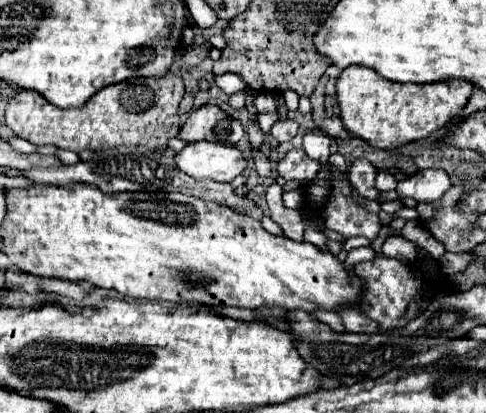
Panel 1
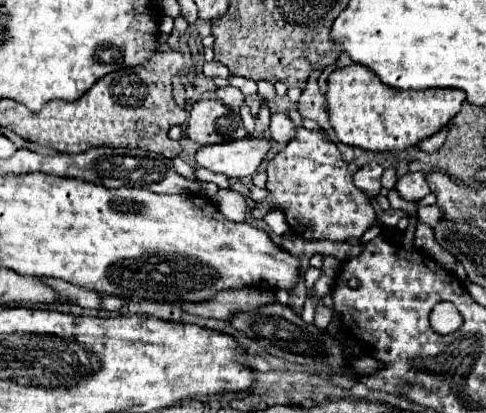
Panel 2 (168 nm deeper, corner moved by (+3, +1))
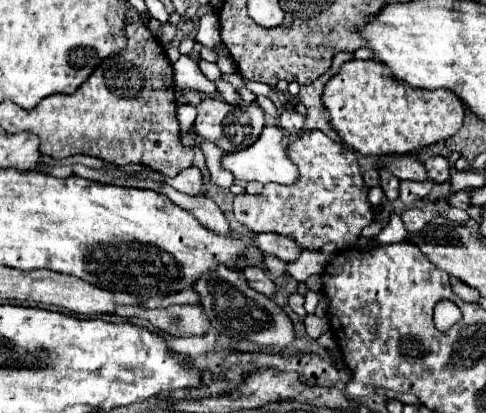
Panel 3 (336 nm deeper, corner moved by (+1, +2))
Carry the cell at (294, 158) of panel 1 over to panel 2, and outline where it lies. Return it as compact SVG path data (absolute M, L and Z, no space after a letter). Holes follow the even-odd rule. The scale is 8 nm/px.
M298 128L296 136L288 142L288 146L268 162L266 173L268 178L266 188L270 194L252 208L250 214L254 220L262 220L270 210L278 208L284 212L286 222L290 224L292 230L300 234L308 232L308 240L342 240L342 242L348 238L360 238L376 220L376 212L370 204L370 198L360 188L354 186L352 172L348 170L348 164L342 160L340 150L320 132Z

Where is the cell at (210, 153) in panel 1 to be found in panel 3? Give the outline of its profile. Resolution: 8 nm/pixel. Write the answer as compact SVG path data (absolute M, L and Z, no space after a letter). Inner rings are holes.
M268 125L264 127L264 131L260 133L258 141L252 143L250 147L236 151L236 153L226 153L222 157L222 167L226 171L230 171L234 175L234 179L238 181L260 181L260 183L290 183L298 179L298 169L294 169L294 165L288 159L288 137L282 133L282 129L278 125Z

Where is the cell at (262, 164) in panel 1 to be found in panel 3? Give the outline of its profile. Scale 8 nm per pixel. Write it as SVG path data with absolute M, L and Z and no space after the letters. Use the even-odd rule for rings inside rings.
M218 79L216 81L216 89L218 89L218 93L224 97L224 101L226 103L230 103L230 105L238 105L242 99L240 99L240 93L230 85L230 83L226 83L224 79Z

